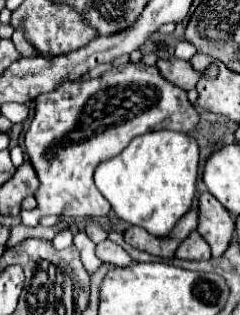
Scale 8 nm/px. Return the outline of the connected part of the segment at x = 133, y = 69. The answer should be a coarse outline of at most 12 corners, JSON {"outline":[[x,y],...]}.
{"outline":[[120,64],[36,98],[38,206],[98,218],[94,168],[150,130],[190,132],[186,92]]}

